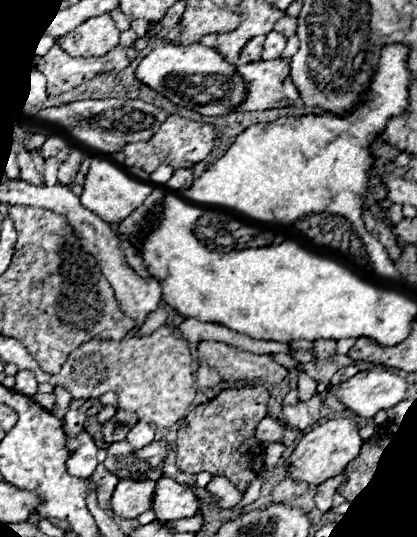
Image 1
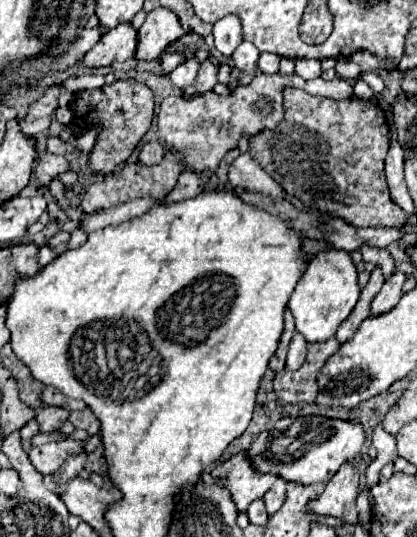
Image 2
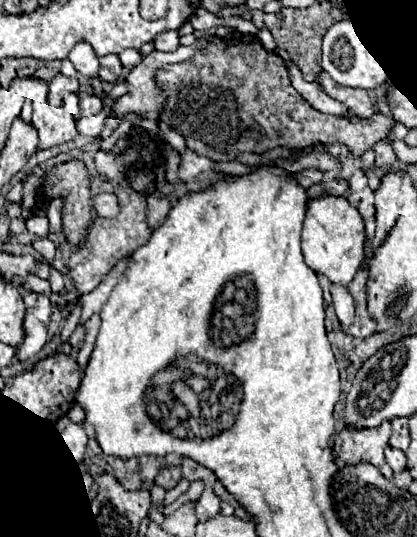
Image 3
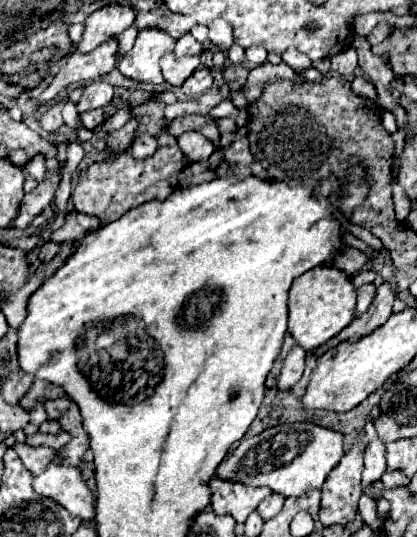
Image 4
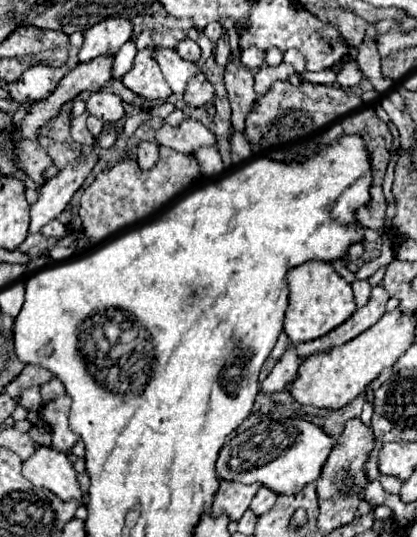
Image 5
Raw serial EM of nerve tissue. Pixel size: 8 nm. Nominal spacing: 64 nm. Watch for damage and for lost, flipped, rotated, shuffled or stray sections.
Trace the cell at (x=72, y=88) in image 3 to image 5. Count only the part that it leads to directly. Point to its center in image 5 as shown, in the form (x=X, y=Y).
(x=188, y=50)

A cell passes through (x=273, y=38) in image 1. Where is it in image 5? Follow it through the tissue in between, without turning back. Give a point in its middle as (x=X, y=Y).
(x=246, y=526)

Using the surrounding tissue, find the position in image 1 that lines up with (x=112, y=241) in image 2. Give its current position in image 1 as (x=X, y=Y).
(x=285, y=325)

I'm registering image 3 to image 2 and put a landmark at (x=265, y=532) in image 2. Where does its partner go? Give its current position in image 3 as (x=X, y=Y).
(x=411, y=464)

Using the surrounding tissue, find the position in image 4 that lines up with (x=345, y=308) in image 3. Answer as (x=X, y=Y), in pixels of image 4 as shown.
(x=294, y=365)

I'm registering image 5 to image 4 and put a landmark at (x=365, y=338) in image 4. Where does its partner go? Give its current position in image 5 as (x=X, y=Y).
(x=361, y=332)

